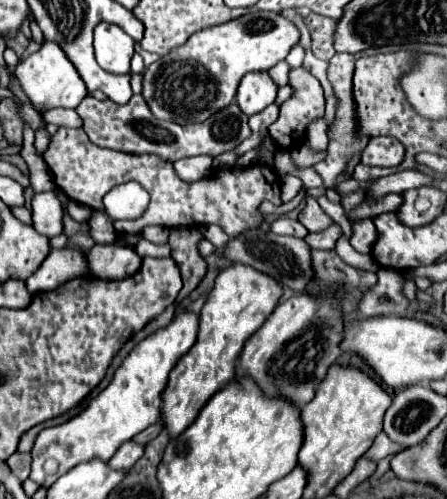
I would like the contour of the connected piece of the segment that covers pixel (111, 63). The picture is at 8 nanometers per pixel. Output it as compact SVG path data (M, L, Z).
M101 21L93 33L97 63L111 73L129 73L135 41L121 27L107 21Z

